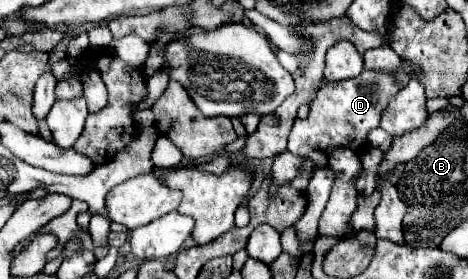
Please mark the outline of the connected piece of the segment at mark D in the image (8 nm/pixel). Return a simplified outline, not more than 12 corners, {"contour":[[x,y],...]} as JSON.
{"contour":[[391,72],[321,82],[289,152],[331,168],[321,236],[355,236],[367,134],[399,94]]}

